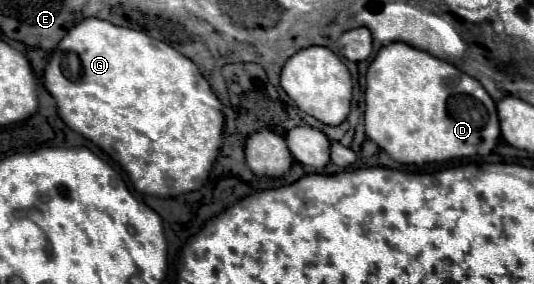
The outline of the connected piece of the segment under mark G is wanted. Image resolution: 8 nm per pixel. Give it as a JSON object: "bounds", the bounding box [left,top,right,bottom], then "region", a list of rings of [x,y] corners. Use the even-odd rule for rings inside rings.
{"bounds":[45,18,225,196],"region":[[[85,18],[53,50],[45,66],[45,88],[55,98],[61,120],[119,164],[129,174],[137,192],[179,196],[199,190],[207,180],[222,144],[225,120],[221,102],[211,92],[199,68],[165,42],[107,20]]]}

